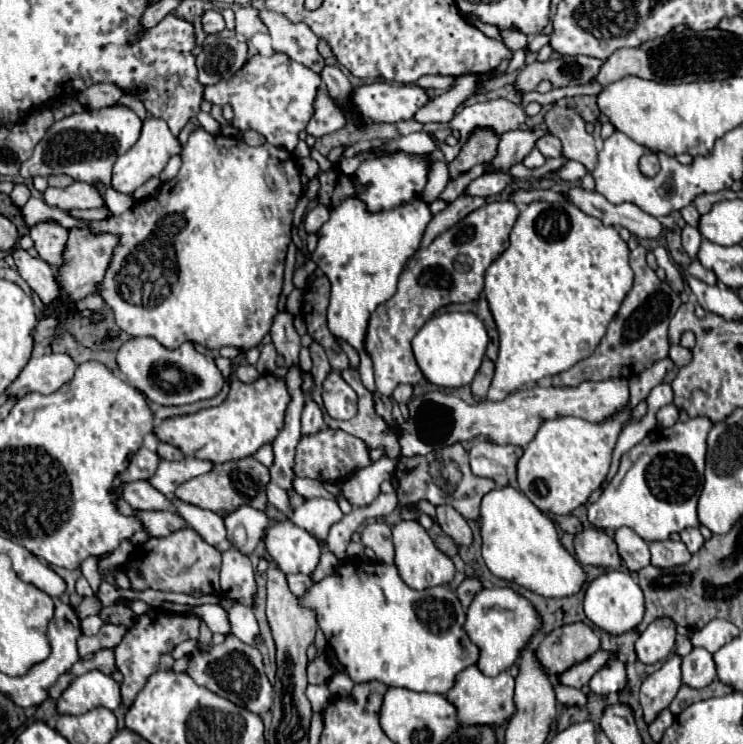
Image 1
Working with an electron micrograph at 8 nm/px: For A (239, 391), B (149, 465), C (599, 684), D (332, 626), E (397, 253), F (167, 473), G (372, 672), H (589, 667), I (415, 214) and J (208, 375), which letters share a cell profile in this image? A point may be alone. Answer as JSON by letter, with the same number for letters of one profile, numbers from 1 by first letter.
{"A":1,"B":2,"C":3,"D":4,"E":5,"F":6,"G":4,"H":7,"I":5,"J":8}

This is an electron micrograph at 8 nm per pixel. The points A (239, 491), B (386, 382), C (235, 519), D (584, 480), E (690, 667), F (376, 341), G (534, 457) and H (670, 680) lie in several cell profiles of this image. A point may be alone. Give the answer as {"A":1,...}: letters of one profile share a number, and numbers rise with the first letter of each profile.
{"A":1,"B":2,"C":3,"D":4,"E":5,"F":2,"G":4,"H":6}

